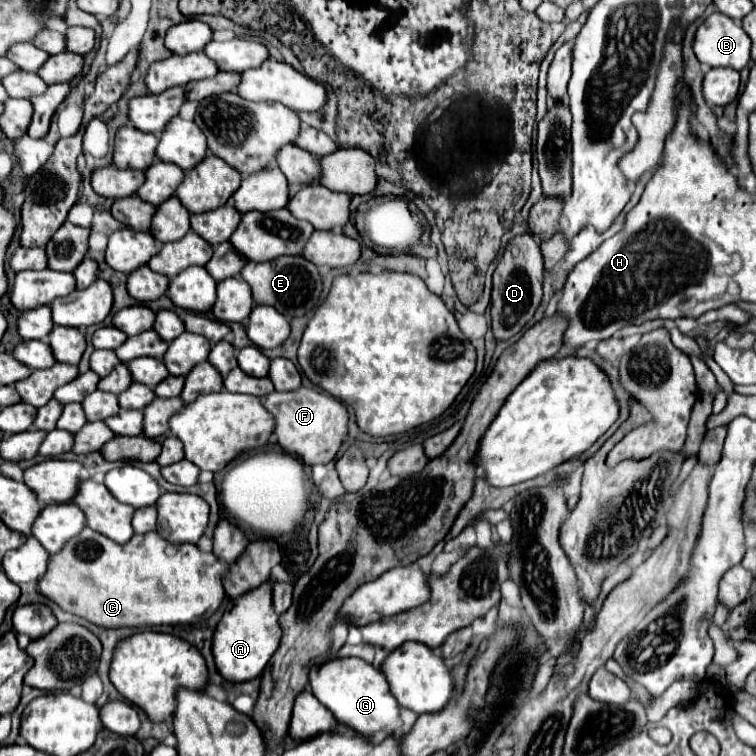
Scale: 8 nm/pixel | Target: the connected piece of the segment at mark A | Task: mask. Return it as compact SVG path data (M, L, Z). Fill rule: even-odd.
M263 582L259 588L235 598L233 608L223 614L213 634L215 664L225 680L247 682L263 672L265 664L269 662L281 640L279 622L277 622L279 616L275 612L279 614L287 612L287 608L291 606L291 598L293 598L293 586L287 582L275 582L275 584ZM273 588L281 588L281 590L273 590ZM273 596L283 596L283 600L275 600L275 610L273 610Z

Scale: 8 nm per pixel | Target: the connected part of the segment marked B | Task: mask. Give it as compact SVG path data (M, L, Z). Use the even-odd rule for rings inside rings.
M713 12L695 34L693 52L705 66L729 66L743 70L749 62L751 40L747 32L737 26L729 16Z

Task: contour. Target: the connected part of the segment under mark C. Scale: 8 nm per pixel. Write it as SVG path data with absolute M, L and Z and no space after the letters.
M83 528L57 554L49 558L47 572L39 580L39 592L53 600L63 612L81 616L101 628L139 628L159 624L191 624L209 618L223 602L223 572L227 566L211 552L201 552L195 544L171 544L157 532L135 534L127 544L117 544L91 528Z

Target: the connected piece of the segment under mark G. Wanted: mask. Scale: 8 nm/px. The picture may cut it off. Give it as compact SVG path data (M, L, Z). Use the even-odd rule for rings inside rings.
M335 658L335 660L323 662L321 666L311 668L309 684L311 684L313 696L323 706L327 706L327 710L331 710L337 722L349 724L351 728L371 738L373 742L381 742L383 738L387 738L387 734L397 734L401 730L399 704L391 696L385 676L365 660Z

